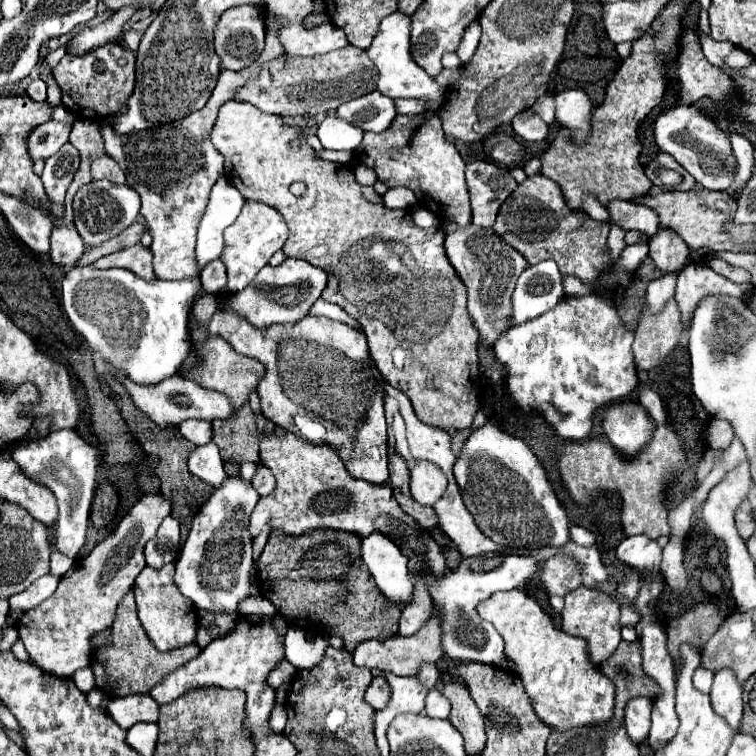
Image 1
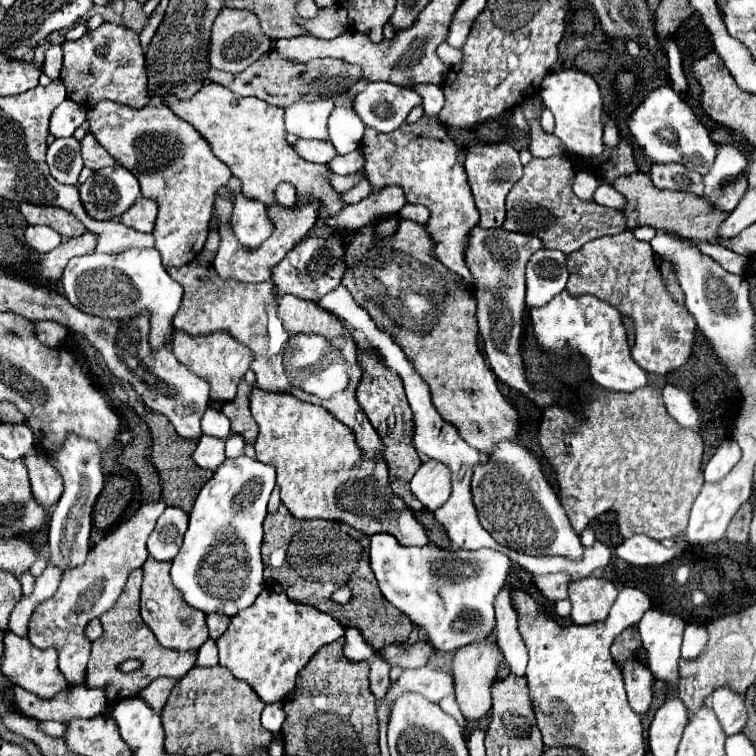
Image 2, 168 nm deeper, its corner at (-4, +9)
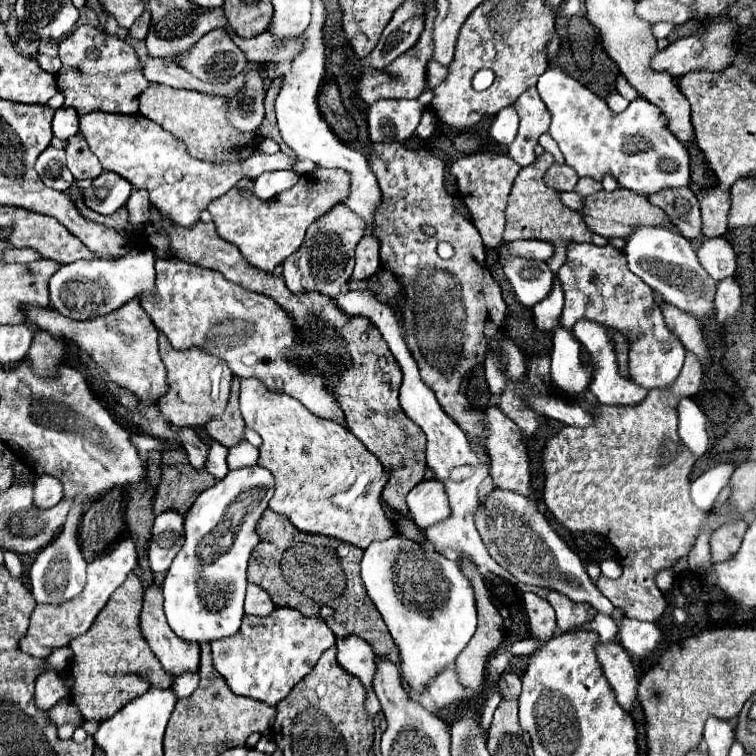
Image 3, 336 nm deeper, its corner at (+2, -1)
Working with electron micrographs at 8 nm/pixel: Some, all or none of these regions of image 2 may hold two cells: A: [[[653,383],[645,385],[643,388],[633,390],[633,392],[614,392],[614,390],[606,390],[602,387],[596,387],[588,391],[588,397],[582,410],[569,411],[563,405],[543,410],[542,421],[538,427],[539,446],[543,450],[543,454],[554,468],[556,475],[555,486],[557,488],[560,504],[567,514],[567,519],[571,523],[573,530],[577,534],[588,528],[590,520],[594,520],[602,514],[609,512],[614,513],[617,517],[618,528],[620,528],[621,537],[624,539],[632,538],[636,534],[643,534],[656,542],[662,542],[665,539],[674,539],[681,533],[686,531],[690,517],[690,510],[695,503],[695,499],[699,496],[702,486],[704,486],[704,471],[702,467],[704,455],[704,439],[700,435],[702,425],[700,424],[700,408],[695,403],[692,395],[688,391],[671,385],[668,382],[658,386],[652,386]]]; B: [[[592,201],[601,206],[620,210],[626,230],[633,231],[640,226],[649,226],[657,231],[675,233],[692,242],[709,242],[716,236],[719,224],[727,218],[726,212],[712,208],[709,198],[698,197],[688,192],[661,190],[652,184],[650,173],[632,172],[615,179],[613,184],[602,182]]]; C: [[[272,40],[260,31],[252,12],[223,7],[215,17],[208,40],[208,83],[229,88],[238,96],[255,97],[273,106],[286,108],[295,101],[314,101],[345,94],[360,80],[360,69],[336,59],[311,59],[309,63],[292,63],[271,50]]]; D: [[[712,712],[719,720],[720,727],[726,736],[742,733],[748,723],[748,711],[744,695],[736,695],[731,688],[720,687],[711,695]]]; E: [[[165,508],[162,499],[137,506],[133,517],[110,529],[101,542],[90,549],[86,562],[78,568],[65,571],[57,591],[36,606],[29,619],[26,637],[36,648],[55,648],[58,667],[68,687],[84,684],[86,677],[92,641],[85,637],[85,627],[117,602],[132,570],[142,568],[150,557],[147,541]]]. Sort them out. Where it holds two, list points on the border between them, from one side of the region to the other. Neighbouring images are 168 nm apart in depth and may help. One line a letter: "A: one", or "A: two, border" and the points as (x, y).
A: two, border (663, 385), (661, 393), (666, 411), (680, 425), (699, 433)
B: two, border (611, 184), (622, 196), (621, 210)
C: two, border (271, 50), (236, 73), (216, 68), (210, 69)
D: one
E: one

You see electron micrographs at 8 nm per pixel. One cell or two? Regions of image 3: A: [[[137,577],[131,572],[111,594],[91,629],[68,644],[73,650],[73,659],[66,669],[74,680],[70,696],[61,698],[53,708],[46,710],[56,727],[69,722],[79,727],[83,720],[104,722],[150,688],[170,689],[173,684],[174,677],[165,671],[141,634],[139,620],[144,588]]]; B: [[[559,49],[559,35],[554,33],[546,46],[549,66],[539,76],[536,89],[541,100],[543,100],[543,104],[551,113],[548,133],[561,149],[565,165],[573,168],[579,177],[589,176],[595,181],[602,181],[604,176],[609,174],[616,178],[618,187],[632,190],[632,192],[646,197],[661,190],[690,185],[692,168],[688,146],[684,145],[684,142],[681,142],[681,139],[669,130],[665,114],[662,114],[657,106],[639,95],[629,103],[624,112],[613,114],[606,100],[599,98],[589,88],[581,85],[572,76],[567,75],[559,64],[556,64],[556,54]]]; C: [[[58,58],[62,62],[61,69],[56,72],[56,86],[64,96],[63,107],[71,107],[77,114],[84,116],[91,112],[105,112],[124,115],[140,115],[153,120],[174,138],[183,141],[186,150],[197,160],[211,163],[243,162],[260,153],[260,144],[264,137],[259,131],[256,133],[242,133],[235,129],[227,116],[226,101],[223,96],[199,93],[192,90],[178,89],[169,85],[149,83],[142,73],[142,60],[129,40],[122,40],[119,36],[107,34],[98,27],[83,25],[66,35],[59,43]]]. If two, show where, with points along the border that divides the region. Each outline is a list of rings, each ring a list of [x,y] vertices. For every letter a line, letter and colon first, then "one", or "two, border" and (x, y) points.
A: two, border (70, 696), (77, 708), (84, 719)
B: one
C: two, border (151, 84), (138, 97), (137, 108), (140, 112)

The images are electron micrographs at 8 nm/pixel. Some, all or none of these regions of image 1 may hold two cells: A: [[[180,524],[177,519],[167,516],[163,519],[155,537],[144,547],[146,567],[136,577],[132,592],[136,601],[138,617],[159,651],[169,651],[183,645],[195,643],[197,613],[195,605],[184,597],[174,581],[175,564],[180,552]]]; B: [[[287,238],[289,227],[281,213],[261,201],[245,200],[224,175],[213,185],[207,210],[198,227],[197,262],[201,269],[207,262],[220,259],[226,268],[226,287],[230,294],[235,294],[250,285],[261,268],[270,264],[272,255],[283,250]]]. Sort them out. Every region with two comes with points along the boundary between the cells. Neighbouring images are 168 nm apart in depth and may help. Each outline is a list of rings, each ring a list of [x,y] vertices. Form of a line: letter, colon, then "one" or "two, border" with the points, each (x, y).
A: two, border (173, 562), (168, 562), (161, 568), (146, 566)
B: two, border (246, 200), (237, 216), (223, 231), (223, 247), (220, 252), (220, 258)

